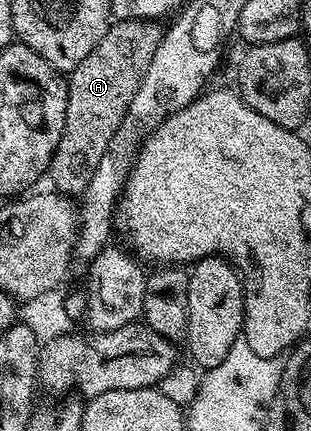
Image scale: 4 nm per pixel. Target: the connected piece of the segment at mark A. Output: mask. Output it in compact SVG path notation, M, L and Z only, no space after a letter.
M116 20L93 52L68 74L65 129L47 174L58 193L77 197L86 189L112 137L125 119L163 32L164 28L156 20Z

